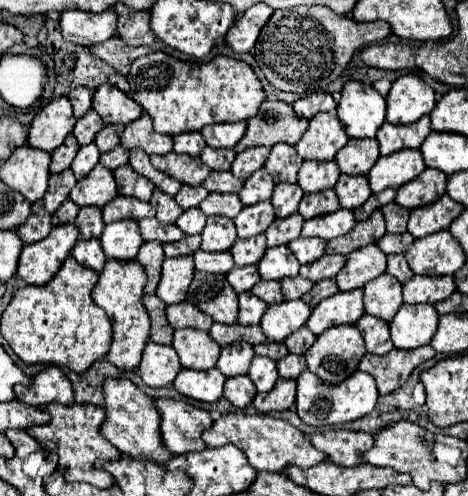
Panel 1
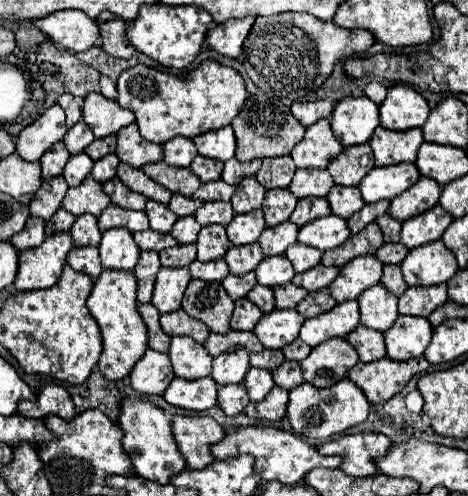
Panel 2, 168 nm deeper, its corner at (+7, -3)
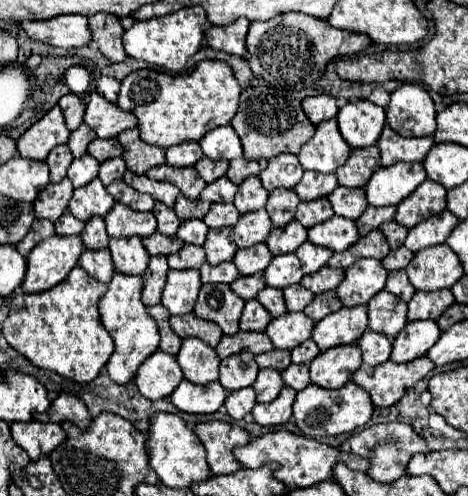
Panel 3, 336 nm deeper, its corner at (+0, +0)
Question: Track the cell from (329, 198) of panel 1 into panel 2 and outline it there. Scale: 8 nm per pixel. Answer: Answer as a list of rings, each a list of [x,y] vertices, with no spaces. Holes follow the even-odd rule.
[[[305,198],[297,202],[295,212],[291,214],[291,222],[295,222],[297,226],[305,226],[307,222],[329,214],[331,214],[331,208],[327,204],[327,198]]]

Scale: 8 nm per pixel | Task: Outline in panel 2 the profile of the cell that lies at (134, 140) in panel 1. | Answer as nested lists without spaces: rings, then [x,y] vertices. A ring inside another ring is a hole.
[[[129,124],[117,132],[117,150],[115,154],[121,162],[129,162],[135,168],[141,168],[147,162],[163,160],[163,146],[153,142],[145,142],[141,134],[137,134],[137,124]]]

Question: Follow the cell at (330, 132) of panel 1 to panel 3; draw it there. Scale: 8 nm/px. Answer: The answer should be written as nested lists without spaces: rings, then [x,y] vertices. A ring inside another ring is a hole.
[[[326,119],[316,127],[314,137],[300,149],[298,159],[304,169],[334,173],[350,155],[350,145],[342,139],[336,119]]]

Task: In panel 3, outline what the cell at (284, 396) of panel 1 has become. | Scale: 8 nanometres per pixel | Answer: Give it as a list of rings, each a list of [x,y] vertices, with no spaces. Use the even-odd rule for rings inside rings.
[[[284,387],[272,403],[258,403],[252,409],[254,421],[262,427],[274,427],[274,425],[288,423],[288,419],[292,415],[294,397],[296,397],[296,391],[292,387]]]

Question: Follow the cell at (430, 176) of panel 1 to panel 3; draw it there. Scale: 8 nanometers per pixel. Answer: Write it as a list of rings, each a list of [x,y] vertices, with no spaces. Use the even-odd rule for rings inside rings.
[[[426,179],[412,197],[406,197],[396,211],[396,221],[406,229],[412,229],[420,221],[438,215],[446,209],[446,189],[440,183]]]

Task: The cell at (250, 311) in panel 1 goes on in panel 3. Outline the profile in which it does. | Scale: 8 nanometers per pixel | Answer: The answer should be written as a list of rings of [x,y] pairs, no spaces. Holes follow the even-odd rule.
[[[246,301],[242,317],[240,317],[240,331],[264,331],[272,321],[270,313],[256,301]]]

